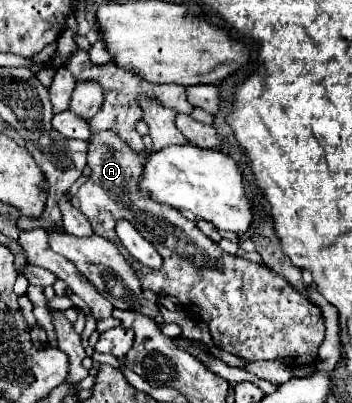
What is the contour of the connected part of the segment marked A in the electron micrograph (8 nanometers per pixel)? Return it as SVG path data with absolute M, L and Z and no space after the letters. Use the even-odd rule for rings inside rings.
M115 131L93 133L87 143L87 167L91 169L91 175L87 183L79 187L79 193L71 203L85 213L97 235L109 239L117 247L121 247L121 243L113 229L115 221L121 217L133 221L137 231L153 241L157 251L165 257L161 269L145 269L141 263L127 259L137 271L143 291L175 297L187 313L193 311L209 325L217 347L243 359L279 359L292 366L311 365L317 360L317 349L325 337L325 321L315 303L269 267L221 251L217 243L209 241L209 237L205 237L197 225L187 221L177 209L141 197L137 181L141 177L143 159L121 141Z

